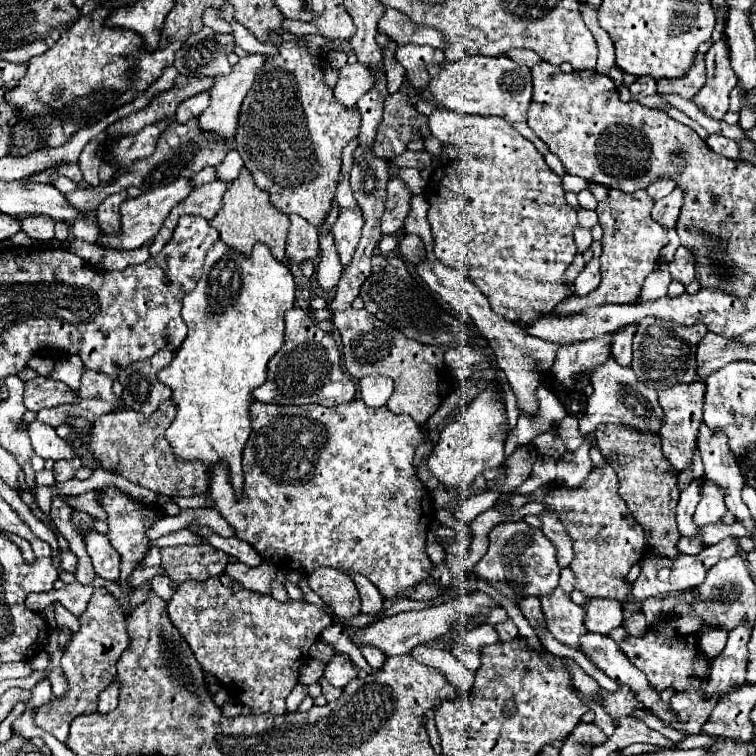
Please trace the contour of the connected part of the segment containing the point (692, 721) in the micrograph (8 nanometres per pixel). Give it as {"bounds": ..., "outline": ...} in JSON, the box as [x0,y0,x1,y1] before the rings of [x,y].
{"bounds":[670,688,716,734],"outline":[[[702,688],[692,690],[690,694],[674,694],[670,708],[680,718],[676,728],[686,734],[700,734],[714,704],[716,702],[710,702],[710,698],[702,698]]]}

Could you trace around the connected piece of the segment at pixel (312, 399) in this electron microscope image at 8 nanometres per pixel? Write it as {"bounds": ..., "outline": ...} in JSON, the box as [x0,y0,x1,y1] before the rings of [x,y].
{"bounds":[252,308,356,406],"outline":[[[292,308],[286,312],[284,346],[268,362],[268,380],[252,394],[258,402],[266,402],[266,404],[336,406],[336,404],[352,402],[356,394],[356,386],[340,368],[340,354],[334,338],[328,332],[320,330],[310,320],[306,310]]]}

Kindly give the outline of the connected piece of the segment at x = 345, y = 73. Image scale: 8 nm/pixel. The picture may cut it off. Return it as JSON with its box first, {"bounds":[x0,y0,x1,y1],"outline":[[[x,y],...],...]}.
{"bounds":[334,62,374,108],"outline":[[[356,62],[356,64],[346,64],[342,70],[340,70],[340,78],[338,78],[338,84],[334,88],[334,98],[342,104],[342,106],[348,106],[352,108],[358,98],[370,90],[374,84],[372,80],[372,72]]]}

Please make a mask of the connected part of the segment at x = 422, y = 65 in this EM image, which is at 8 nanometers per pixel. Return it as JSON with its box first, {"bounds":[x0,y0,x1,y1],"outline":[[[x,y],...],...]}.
{"bounds":[396,44,444,88],"outline":[[[406,44],[396,48],[396,60],[406,68],[406,78],[414,88],[426,88],[430,74],[430,64],[444,64],[444,56],[438,48]]]}

